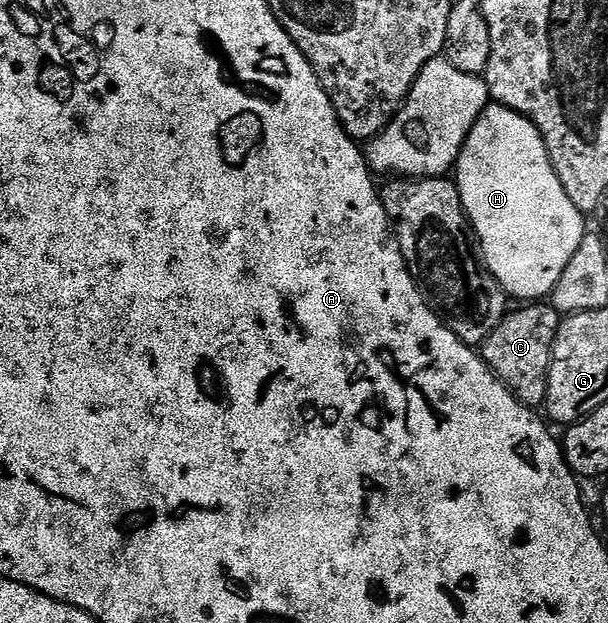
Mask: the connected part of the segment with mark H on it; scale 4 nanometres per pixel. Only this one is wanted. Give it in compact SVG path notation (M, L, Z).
M490 102L485 105L484 110L481 112L481 117L477 119L475 126L469 131L469 137L466 138L455 165L456 172L455 183L465 207L465 215L469 217L472 231L479 241L479 252L483 257L484 267L501 283L501 288L505 291L505 295L514 301L521 300L517 302L541 302L546 298L552 297L555 286L563 274L563 270L567 270L567 262L571 262L571 258L575 258L575 250L579 250L579 242L583 242L583 238L587 234L587 228L585 228L587 216L586 213L575 206L575 202L571 202L571 198L567 194L563 182L557 176L557 171L553 168L549 151L541 137L541 131L533 125L533 121L519 115L515 110Z

